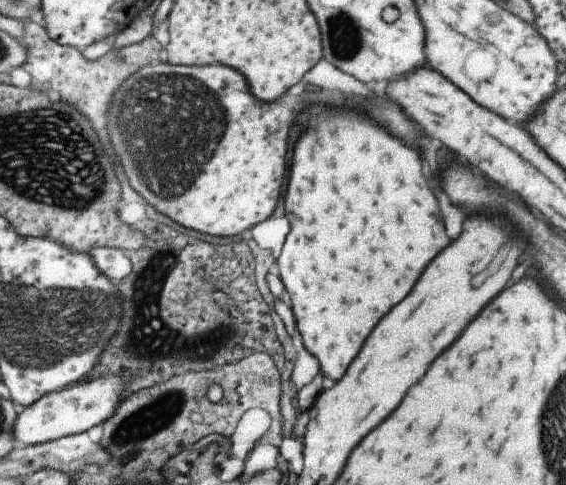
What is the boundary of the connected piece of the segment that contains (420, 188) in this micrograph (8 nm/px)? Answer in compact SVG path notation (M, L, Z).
M325 107L326 111L317 111L316 114L316 127L310 127L310 129L304 129L304 131L300 131L300 135L298 135L298 141L294 143L294 149L292 149L292 157L290 157L290 170L288 171L288 187L286 187L286 191L284 191L284 217L288 219L288 223L290 223L290 233L286 235L286 241L284 241L284 247L281 247L282 251L280 251L280 255L276 258L276 265L278 269L280 269L280 281L284 283L284 289L288 291L288 295L290 295L290 307L292 307L292 313L294 313L294 321L296 321L296 331L300 333L300 337L302 337L302 341L300 341L300 345L304 343L304 347L306 347L306 351L308 353L312 353L316 359L318 359L318 363L320 363L320 371L322 371L322 375L324 377L330 377L330 379L340 379L340 375L346 371L346 367L348 367L348 363L350 363L350 359L356 355L356 351L360 349L360 345L362 345L362 337L366 337L370 331L372 331L372 327L376 325L376 321L390 309L390 307L394 307L394 303L398 303L398 301L402 301L404 297L406 297L406 293L410 291L410 287L414 285L414 281L418 279L418 275L422 273L422 269L426 267L426 263L438 253L438 251L442 251L442 247L446 247L446 243L450 243L448 241L448 237L444 235L444 227L442 227L442 223L440 223L440 217L438 217L438 205L436 205L436 197L434 197L434 193L428 189L428 181L424 179L424 175L422 175L422 171L420 171L420 161L418 161L418 155L416 155L416 151L414 149L410 149L410 147L406 147L406 145L402 145L394 135L390 135L380 123L374 123L372 119L366 119L366 115L360 115L358 111L350 111L350 107Z

